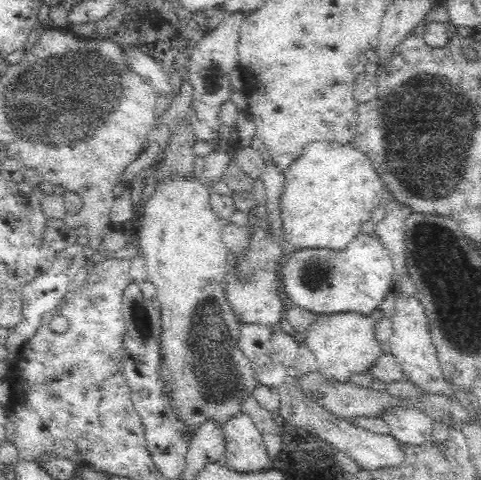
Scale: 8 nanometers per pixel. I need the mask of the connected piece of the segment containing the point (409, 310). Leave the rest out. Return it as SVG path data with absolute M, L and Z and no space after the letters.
M396 296L391 318L394 324L393 332L385 349L390 351L401 366L403 378L408 379L423 392L432 394L448 392L450 394L450 387L448 388L447 379L437 359L436 347L431 341L428 324L426 324L427 318L424 316L422 306L410 296Z

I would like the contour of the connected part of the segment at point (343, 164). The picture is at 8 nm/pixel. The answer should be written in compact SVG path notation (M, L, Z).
M308 143L283 173L279 207L282 208L282 230L287 249L340 250L360 232L360 226L370 218L374 206L382 202L382 184L372 162L363 150L348 143Z

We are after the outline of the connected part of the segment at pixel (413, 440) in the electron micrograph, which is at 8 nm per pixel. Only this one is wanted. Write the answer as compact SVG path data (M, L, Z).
M391 407L381 415L400 444L418 445L440 434L438 425L414 407Z

